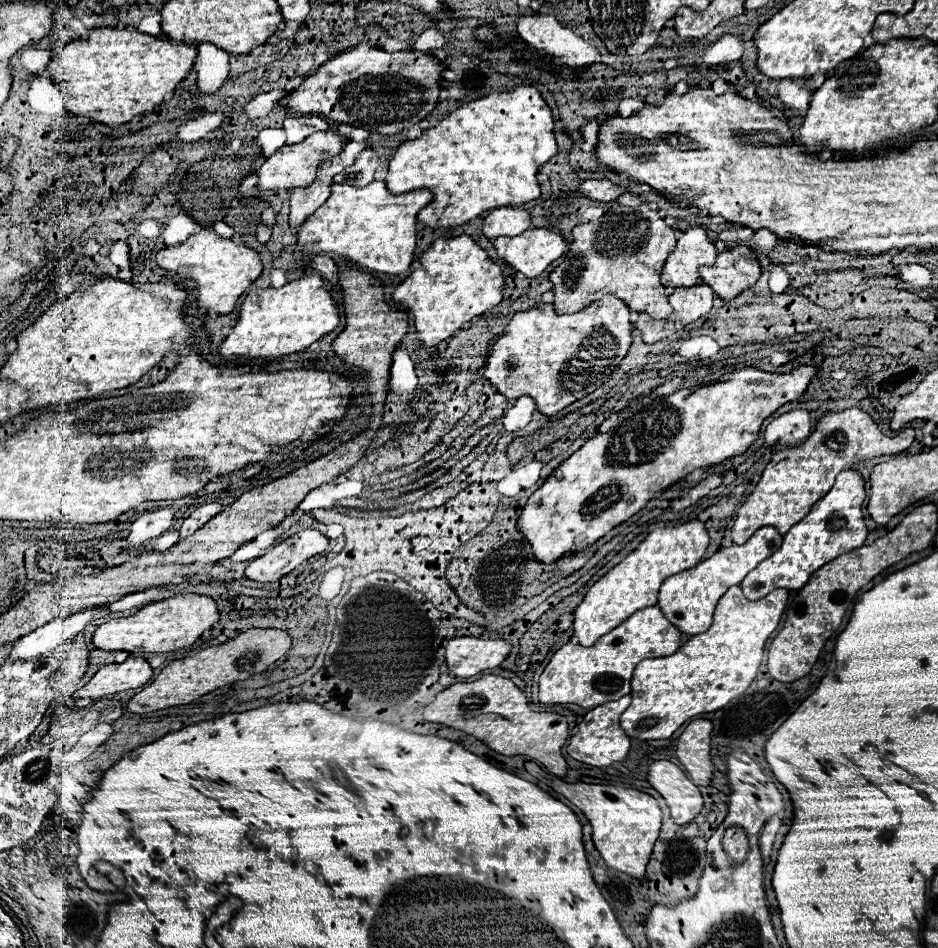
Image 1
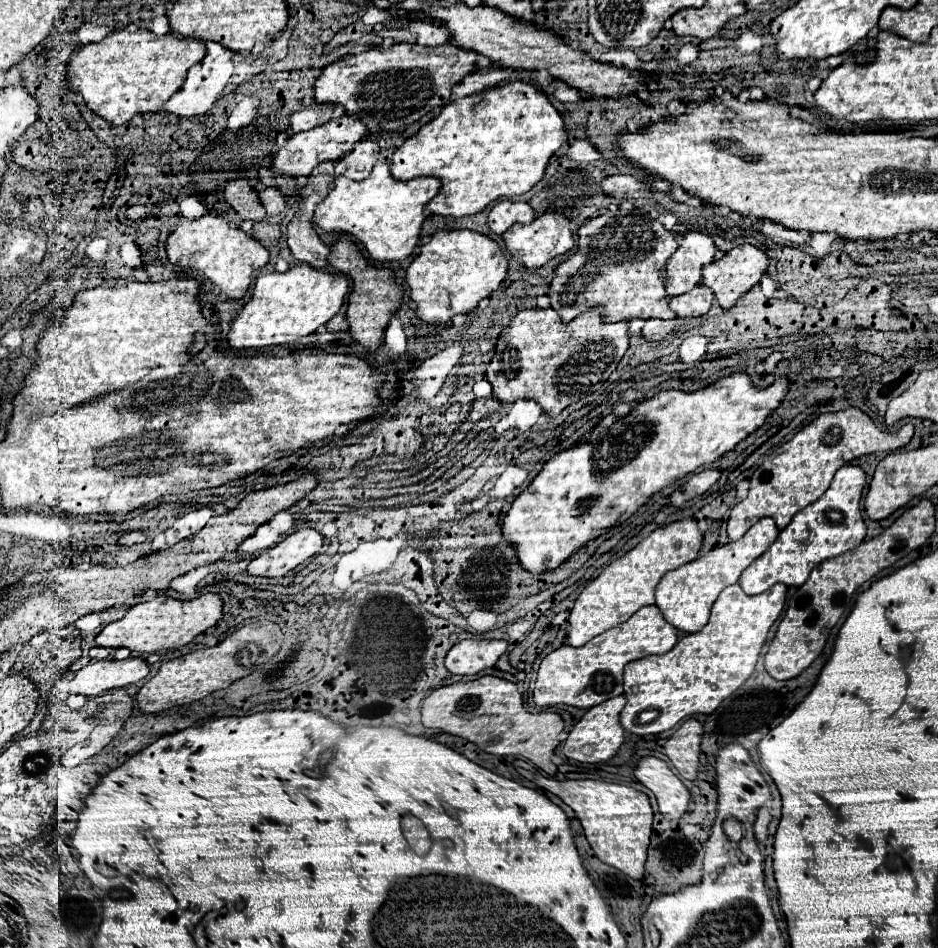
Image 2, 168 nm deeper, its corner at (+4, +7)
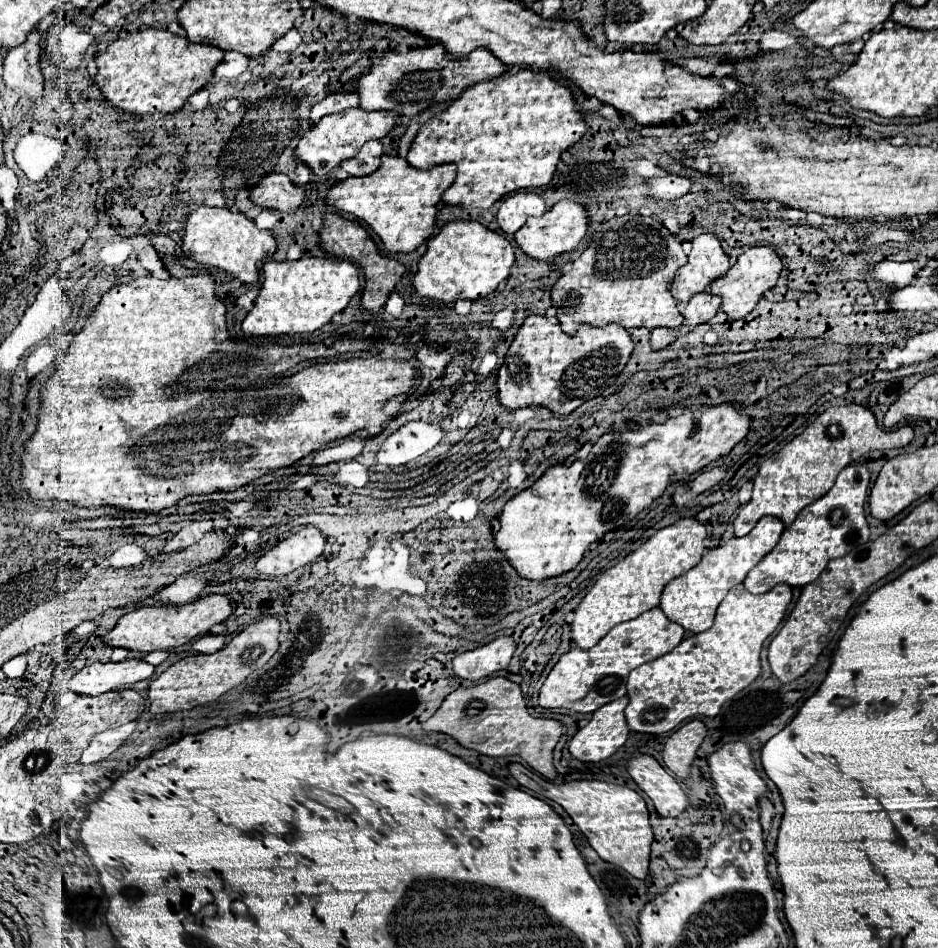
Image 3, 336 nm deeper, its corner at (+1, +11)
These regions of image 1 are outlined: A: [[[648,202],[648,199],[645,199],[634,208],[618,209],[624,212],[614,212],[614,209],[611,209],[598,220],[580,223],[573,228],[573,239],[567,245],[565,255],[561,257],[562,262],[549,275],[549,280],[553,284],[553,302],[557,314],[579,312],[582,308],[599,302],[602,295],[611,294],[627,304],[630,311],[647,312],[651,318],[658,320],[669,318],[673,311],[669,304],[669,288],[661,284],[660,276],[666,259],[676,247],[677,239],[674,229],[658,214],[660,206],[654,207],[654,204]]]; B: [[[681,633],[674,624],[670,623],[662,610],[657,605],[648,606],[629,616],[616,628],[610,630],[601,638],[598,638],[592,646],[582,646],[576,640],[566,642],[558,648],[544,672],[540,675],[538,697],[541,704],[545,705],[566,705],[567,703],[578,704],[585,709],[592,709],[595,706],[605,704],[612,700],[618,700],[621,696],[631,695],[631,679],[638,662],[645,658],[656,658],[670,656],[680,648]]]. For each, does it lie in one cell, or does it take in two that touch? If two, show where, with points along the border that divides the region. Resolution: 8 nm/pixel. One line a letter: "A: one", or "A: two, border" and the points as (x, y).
A: one
B: one

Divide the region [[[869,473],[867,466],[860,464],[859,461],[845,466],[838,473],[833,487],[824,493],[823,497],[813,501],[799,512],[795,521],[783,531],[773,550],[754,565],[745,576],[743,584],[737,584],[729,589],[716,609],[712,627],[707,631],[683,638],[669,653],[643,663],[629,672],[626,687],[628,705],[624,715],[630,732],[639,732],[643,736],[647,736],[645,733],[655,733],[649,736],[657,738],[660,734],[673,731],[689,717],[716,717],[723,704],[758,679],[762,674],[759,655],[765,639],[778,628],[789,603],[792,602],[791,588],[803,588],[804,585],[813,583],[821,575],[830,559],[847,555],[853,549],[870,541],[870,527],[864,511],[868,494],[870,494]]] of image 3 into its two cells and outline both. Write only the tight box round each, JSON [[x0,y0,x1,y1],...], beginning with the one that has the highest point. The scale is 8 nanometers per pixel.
[[743,461,870,595],[624,583,792,738]]

